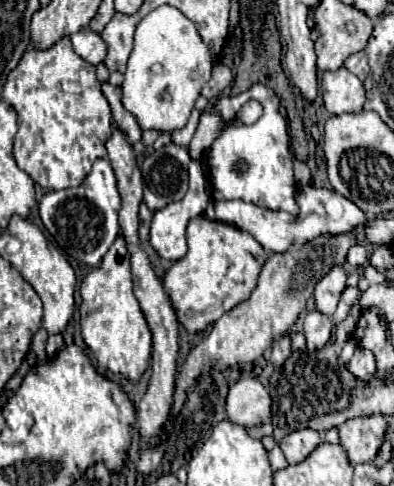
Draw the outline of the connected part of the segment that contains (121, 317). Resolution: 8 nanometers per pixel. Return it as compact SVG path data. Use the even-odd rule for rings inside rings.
M118 237L102 259L100 269L86 275L80 285L80 325L82 339L96 363L110 375L120 375L128 381L140 381L148 369L152 339L140 305L132 293L130 257L126 251L124 237Z

